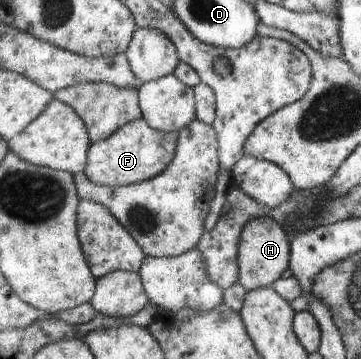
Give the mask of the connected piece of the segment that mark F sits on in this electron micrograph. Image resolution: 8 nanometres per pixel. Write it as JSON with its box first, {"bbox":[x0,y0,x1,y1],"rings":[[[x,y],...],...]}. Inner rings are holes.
{"bbox":[85,119,178,186],"rings":[[[146,119],[128,123],[122,130],[99,143],[92,143],[85,175],[102,186],[138,184],[161,175],[174,161],[178,149],[178,131],[158,131]]]}

